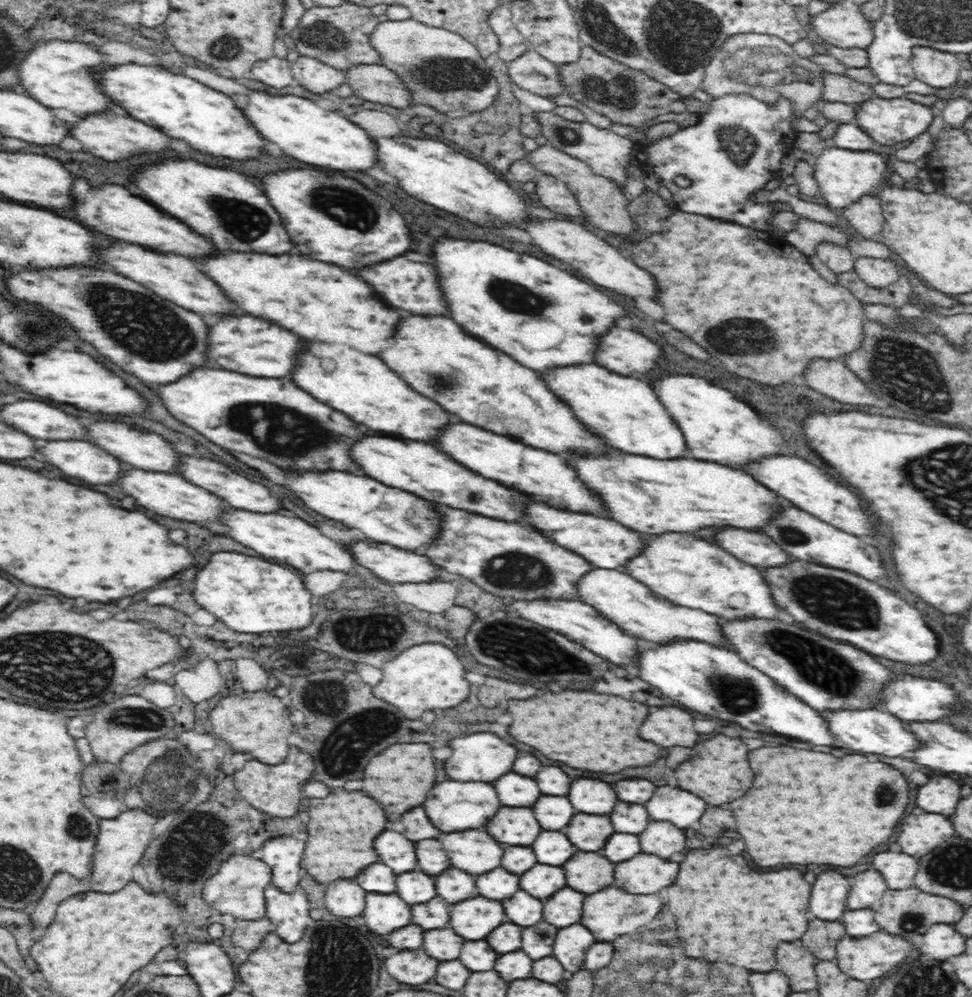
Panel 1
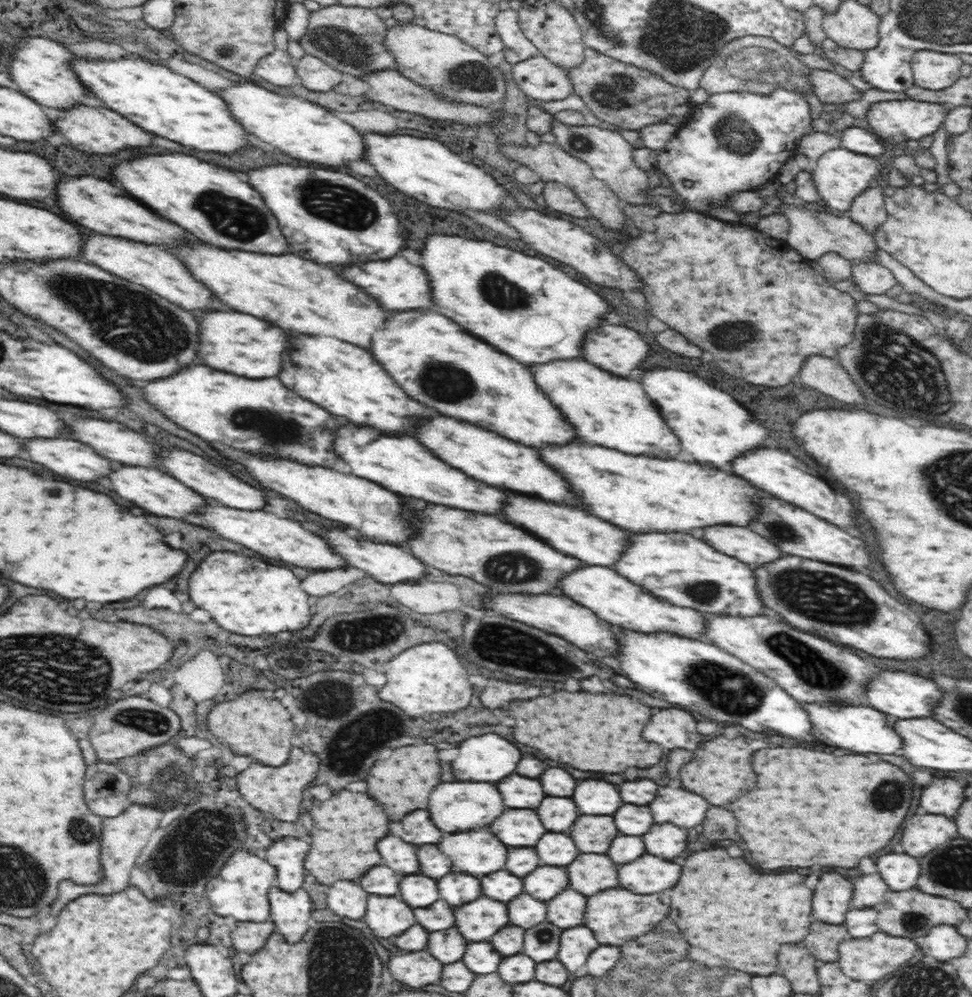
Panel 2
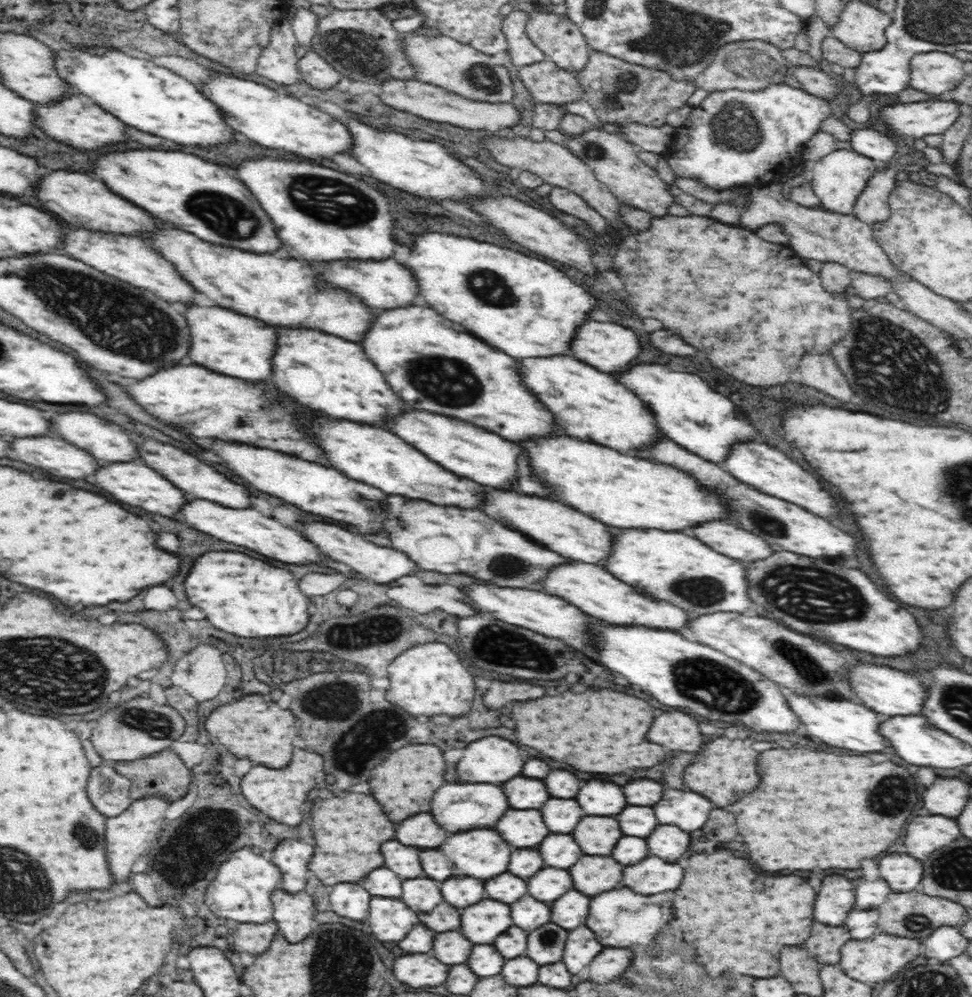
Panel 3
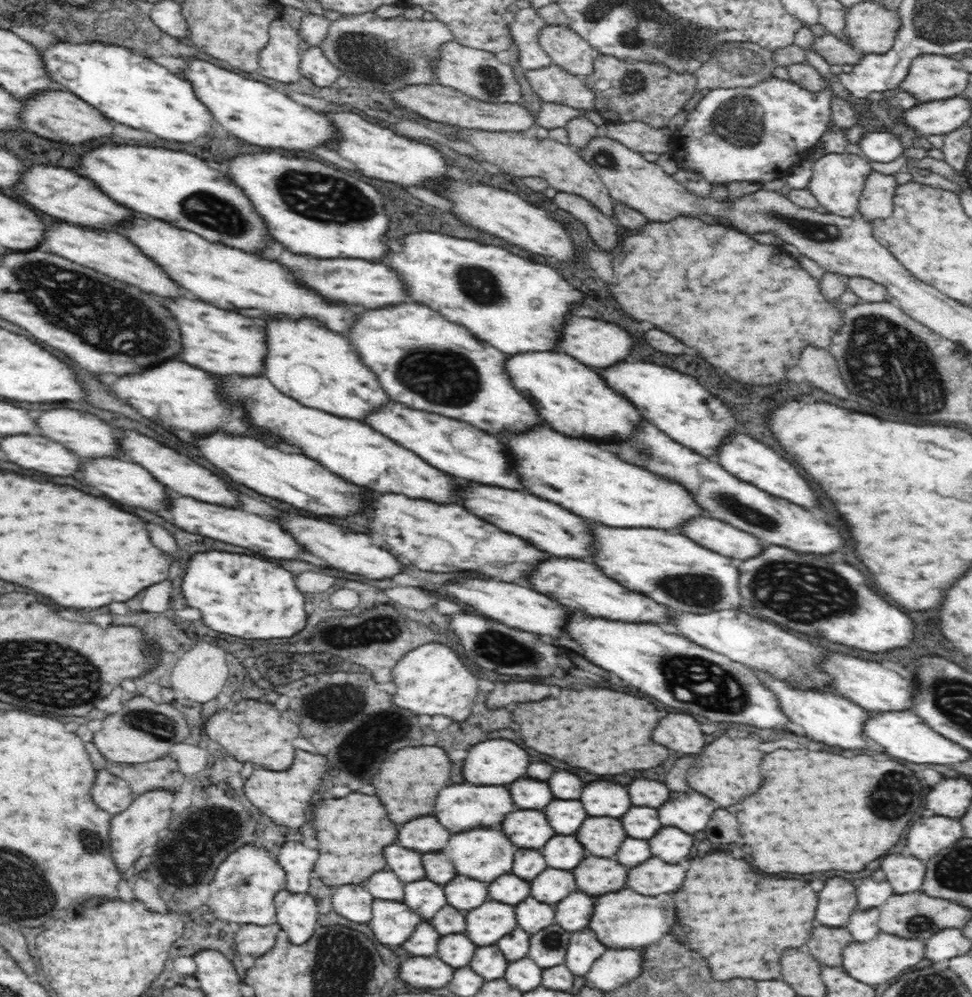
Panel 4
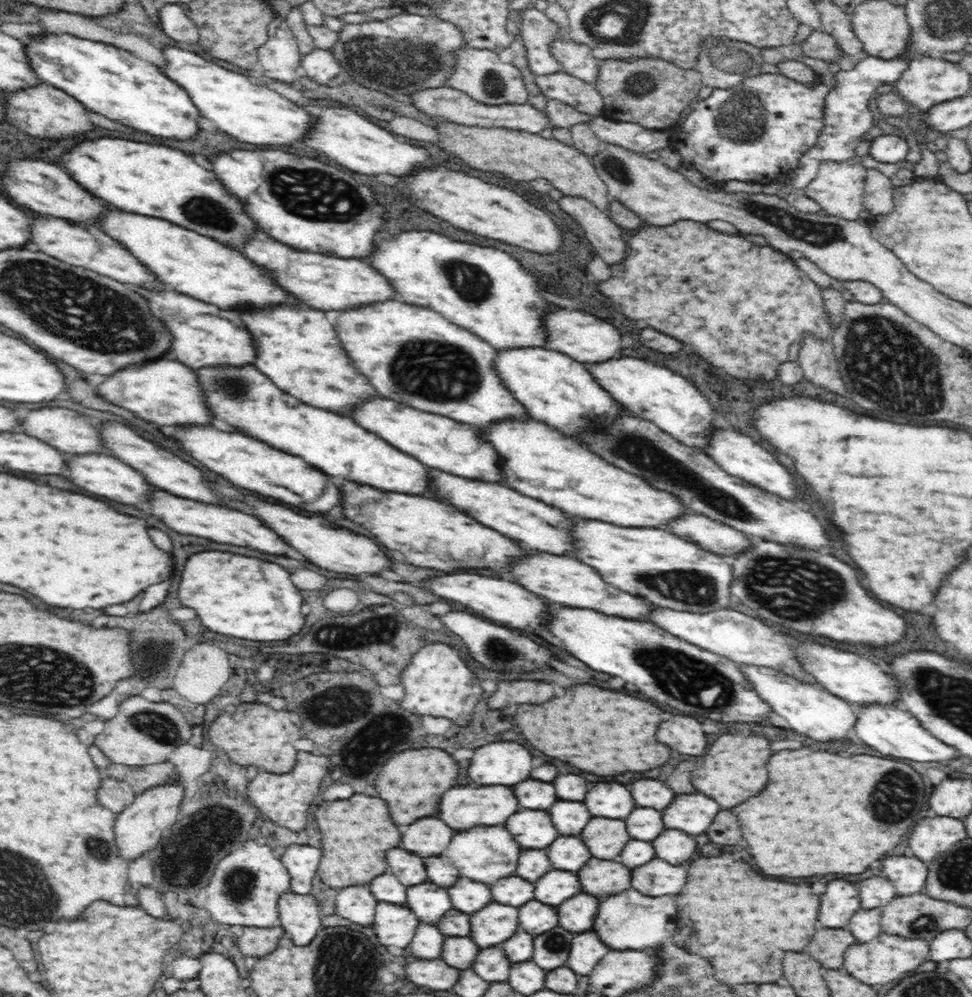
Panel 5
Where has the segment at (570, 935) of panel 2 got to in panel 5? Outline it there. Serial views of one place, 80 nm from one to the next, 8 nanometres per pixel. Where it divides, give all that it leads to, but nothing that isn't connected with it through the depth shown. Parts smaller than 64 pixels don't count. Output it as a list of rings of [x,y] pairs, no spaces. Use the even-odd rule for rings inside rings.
[[[596,931],[576,933],[572,940],[570,954],[566,966],[580,976],[589,976],[611,948],[605,945]]]

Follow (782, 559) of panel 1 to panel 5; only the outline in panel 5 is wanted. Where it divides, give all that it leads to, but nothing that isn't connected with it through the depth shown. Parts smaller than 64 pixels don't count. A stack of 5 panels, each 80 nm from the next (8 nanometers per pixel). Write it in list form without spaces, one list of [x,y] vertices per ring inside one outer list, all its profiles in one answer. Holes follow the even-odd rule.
[[[698,514],[682,516],[670,531],[679,537],[690,536],[686,540],[714,554],[736,554],[750,544],[743,532]]]

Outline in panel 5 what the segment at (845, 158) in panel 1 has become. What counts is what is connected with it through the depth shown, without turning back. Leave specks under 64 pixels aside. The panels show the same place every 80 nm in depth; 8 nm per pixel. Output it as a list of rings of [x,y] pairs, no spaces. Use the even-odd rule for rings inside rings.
[[[852,158],[842,164],[824,162],[820,164],[816,178],[801,192],[816,202],[826,216],[834,216],[846,221],[858,220],[866,216],[864,206],[866,171],[859,158]]]

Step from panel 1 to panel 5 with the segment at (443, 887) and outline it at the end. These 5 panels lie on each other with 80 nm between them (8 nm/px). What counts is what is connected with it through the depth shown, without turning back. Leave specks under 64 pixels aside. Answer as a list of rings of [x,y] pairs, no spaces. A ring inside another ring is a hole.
[[[459,878],[458,882],[454,886],[448,887],[447,890],[450,890],[448,894],[452,898],[452,906],[456,906],[464,914],[480,912],[484,906],[494,902],[490,888],[482,886],[480,883],[476,884],[472,880]]]

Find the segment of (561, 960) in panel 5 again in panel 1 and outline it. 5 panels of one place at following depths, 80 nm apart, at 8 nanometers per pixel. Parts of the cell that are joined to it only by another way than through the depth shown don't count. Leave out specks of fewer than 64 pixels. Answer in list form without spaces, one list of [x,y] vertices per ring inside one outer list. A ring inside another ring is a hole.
[[[545,920],[535,926],[522,928],[521,951],[535,961],[553,956],[558,930],[558,927]]]

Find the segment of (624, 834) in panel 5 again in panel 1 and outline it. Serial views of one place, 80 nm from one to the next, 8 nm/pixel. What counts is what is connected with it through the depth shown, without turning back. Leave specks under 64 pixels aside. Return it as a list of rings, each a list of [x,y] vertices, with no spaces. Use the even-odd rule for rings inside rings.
[[[576,814],[574,822],[570,822],[570,830],[566,836],[576,844],[582,852],[600,852],[608,842],[610,834],[614,834],[612,820],[608,816],[596,814]]]

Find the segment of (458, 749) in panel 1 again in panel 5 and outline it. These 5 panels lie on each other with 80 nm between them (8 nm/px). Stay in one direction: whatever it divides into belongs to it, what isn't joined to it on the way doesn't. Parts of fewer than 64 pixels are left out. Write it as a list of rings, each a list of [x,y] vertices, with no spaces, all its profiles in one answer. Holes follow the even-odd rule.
[[[494,742],[476,750],[470,764],[470,778],[476,784],[516,786],[530,778],[532,754],[516,742]]]

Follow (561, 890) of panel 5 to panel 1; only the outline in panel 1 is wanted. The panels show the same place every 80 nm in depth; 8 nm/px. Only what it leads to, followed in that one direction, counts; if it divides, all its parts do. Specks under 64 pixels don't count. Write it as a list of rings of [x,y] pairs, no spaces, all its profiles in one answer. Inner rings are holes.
[[[536,864],[532,870],[520,876],[520,886],[532,896],[546,899],[567,886],[566,876],[564,876],[564,870],[558,866]]]

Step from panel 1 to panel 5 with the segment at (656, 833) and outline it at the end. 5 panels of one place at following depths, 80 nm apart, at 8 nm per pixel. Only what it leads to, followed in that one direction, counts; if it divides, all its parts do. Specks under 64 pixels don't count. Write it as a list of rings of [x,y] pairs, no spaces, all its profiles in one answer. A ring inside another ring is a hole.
[[[666,830],[662,836],[658,836],[654,842],[654,848],[658,852],[658,858],[678,866],[690,860],[696,852],[694,836],[688,836],[680,830]]]

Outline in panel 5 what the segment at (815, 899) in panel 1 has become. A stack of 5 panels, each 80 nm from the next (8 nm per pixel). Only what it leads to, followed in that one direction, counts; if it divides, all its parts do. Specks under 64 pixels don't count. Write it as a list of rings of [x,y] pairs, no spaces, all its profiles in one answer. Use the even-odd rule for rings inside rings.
[[[844,880],[830,882],[826,894],[822,894],[820,898],[822,906],[818,920],[826,928],[846,928],[850,924],[850,918],[860,909],[858,888]]]

